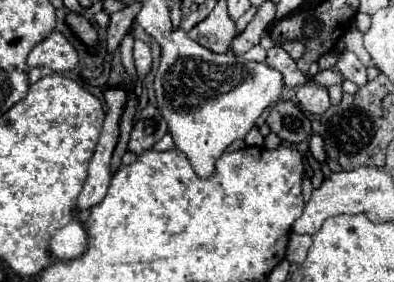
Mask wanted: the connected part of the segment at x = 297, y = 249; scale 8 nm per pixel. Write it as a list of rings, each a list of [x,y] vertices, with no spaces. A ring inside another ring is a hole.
[[[292,232],[290,234],[290,244],[288,244],[288,250],[286,250],[286,260],[302,264],[310,246],[312,246],[312,236],[310,234],[294,234]]]

